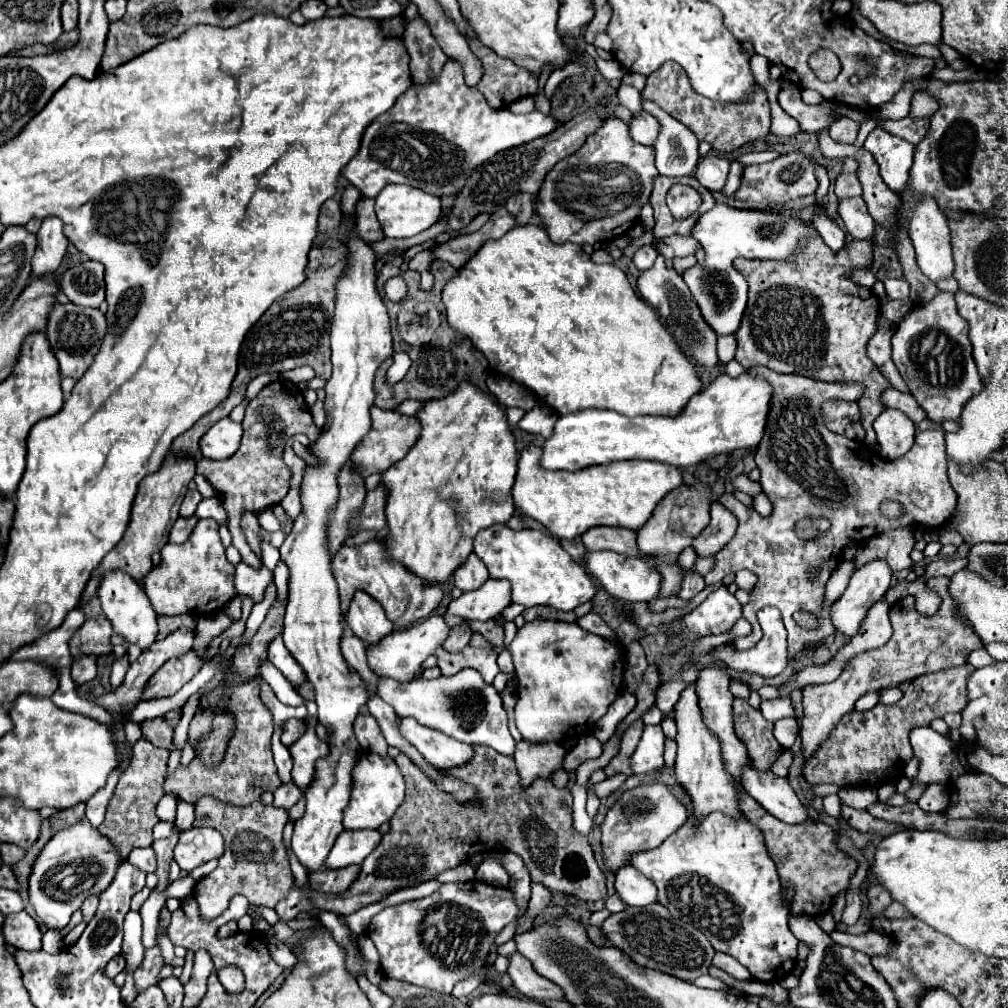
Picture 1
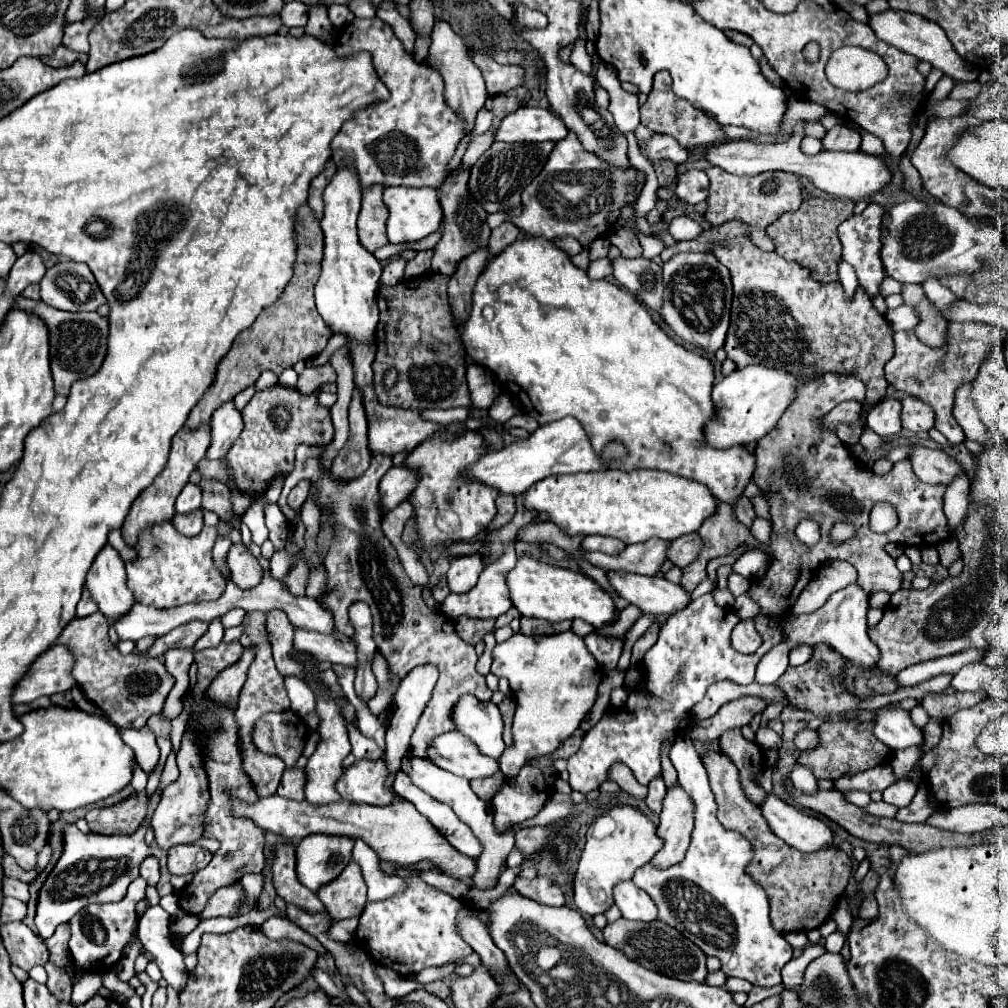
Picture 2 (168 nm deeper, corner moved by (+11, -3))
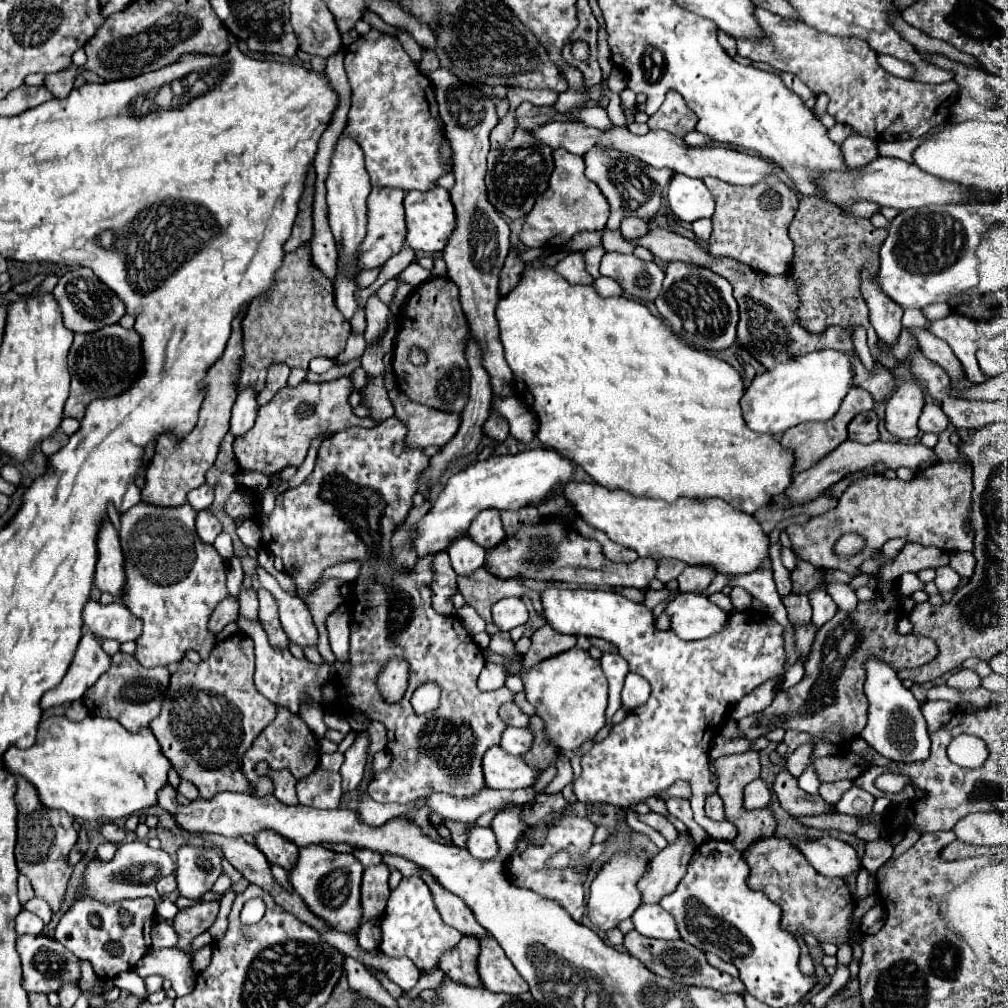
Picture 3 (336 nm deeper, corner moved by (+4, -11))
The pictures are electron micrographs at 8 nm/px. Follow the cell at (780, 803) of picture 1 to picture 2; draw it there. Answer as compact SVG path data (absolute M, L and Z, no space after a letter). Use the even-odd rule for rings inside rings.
M769 793L763 801L761 813L777 837L803 853L821 851L833 845L833 833L821 819L799 813L793 805L783 803L773 793Z

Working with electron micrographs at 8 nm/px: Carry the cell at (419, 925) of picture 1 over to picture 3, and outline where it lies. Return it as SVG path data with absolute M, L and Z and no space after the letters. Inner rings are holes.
M420 877L402 879L396 889L392 889L386 909L380 917L380 945L378 949L386 957L408 957L420 971L430 971L438 965L440 957L456 947L462 935L446 925L434 905L432 891Z

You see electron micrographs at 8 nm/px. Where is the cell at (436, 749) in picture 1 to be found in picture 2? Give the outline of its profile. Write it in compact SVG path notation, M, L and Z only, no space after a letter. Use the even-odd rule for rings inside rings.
M455 731L437 737L429 749L429 757L437 767L465 779L493 777L499 771L497 759L481 755L475 743L469 743L465 735L459 735Z

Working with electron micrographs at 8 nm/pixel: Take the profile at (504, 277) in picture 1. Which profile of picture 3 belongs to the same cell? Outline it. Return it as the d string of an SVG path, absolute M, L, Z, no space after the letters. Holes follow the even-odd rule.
M540 265L526 269L518 285L508 295L500 297L496 307L496 319L500 325L504 359L514 375L514 387L518 393L516 397L520 397L520 401L530 407L532 413L536 413L540 425L536 437L542 441L544 447L566 451L566 455L570 455L570 459L574 459L596 483L608 489L628 491L630 495L642 499L664 499L668 503L676 501L678 497L720 497L734 509L748 515L770 503L772 495L782 493L788 487L792 453L784 451L784 447L780 447L778 439L772 439L772 435L756 435L746 427L740 411L740 395L744 391L744 383L738 371L732 369L728 363L716 359L714 355L692 349L678 335L674 335L670 327L666 327L658 317L654 317L646 305L630 301L622 295L600 297L592 285L572 285L556 269Z

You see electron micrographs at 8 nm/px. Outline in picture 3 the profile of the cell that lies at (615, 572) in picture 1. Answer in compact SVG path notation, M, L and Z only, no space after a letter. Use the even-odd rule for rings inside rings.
M680 593L664 607L670 617L670 629L680 639L704 639L724 627L728 615L704 595Z

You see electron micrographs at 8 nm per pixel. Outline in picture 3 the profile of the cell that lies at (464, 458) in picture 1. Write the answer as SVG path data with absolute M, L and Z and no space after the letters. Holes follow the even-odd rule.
M482 509L472 525L468 527L466 535L478 543L484 549L496 547L504 539L504 529L500 521L500 511L498 509Z

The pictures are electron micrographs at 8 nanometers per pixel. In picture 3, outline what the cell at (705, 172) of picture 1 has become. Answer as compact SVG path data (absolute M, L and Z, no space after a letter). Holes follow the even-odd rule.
M674 175L670 181L668 203L672 213L688 223L714 213L714 197L708 187L704 187L704 181L686 175Z

